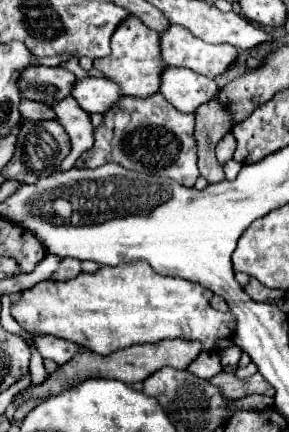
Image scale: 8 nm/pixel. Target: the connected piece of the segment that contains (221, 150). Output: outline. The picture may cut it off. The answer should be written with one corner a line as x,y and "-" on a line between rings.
228,132
228,134
218,142
218,146
216,146
216,158
218,158
218,162
222,164
222,162
230,160
232,154
234,154
234,148
236,148
236,138
234,138
232,132

